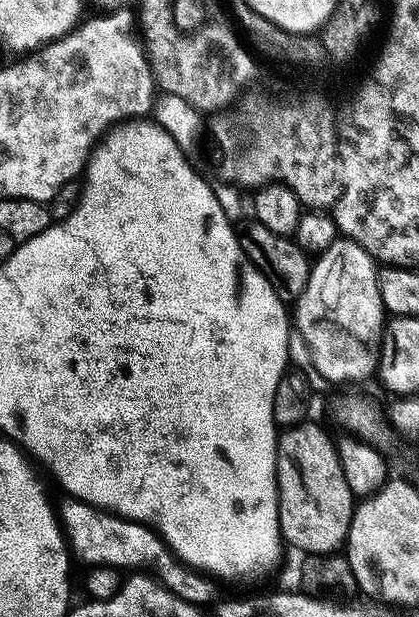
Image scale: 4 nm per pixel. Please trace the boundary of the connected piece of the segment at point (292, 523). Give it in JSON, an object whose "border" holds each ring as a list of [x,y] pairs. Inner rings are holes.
{"border":[[[302,423],[286,428],[277,439],[277,510],[281,524],[280,536],[285,537],[302,554],[332,553],[349,540],[349,528],[353,522],[355,498],[347,487],[347,475],[343,473],[334,438],[329,438],[317,425]]]}

